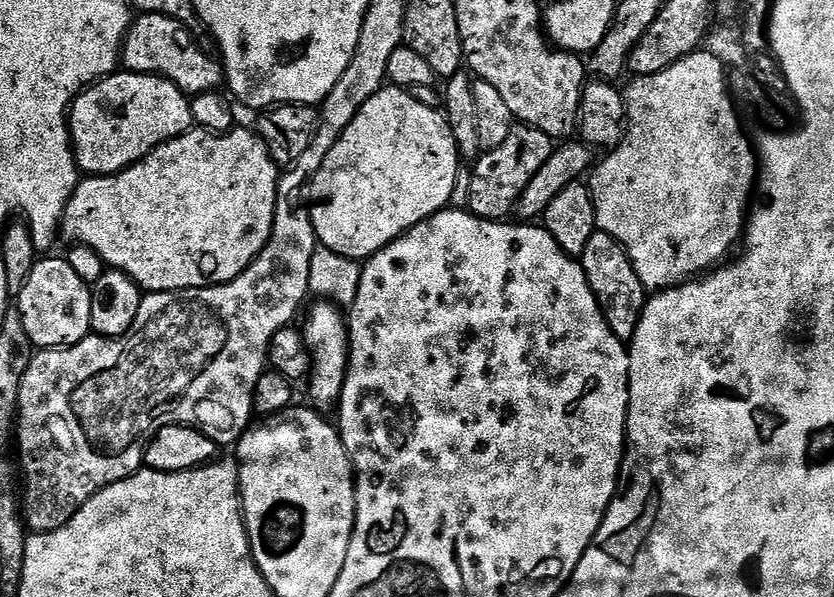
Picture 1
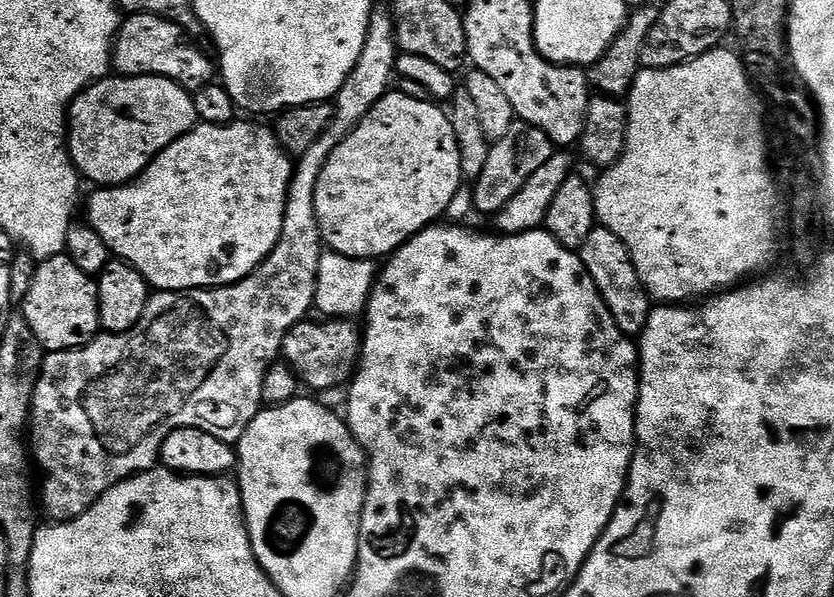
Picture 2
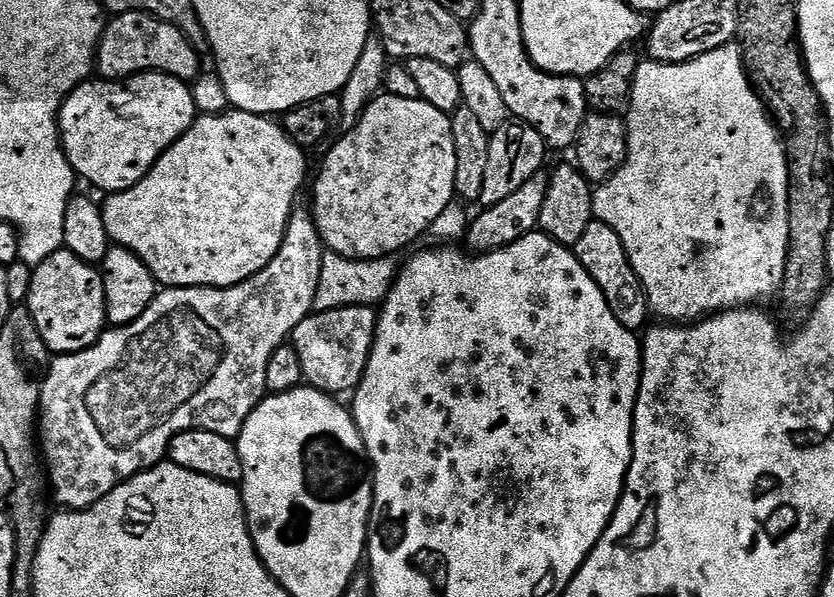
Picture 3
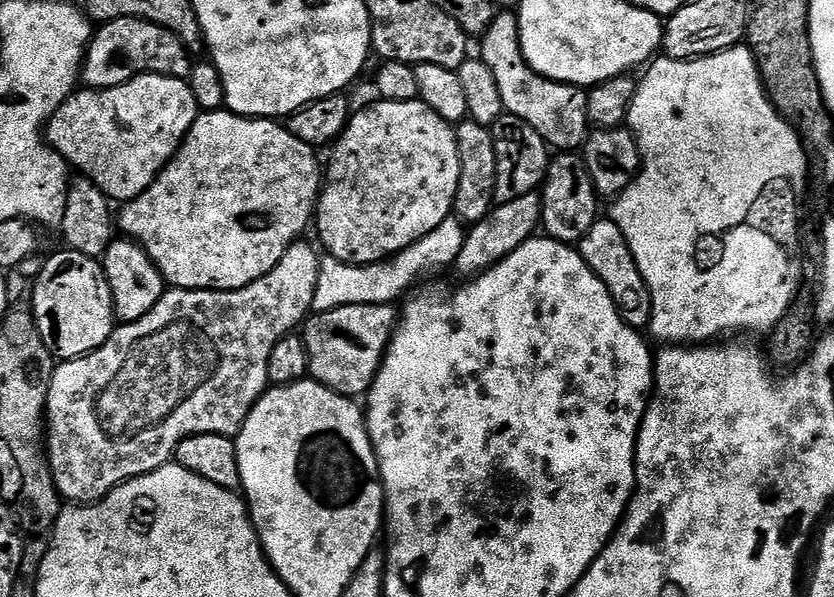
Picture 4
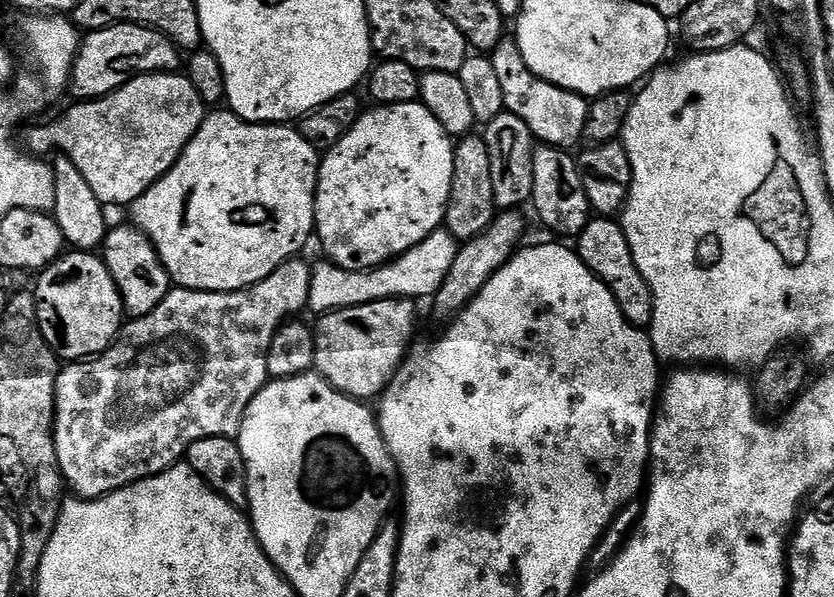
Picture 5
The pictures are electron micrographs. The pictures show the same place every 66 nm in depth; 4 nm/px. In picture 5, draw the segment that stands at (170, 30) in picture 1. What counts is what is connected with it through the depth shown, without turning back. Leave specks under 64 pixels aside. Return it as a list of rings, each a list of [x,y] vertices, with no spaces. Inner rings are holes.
[[[113,22],[109,28],[87,33],[81,39],[80,48],[76,51],[76,60],[72,64],[70,92],[76,95],[77,101],[97,100],[99,96],[110,94],[115,88],[120,88],[134,76],[151,76],[154,72],[175,73],[182,64],[182,53],[176,43],[158,30],[147,28],[141,24],[117,24]]]

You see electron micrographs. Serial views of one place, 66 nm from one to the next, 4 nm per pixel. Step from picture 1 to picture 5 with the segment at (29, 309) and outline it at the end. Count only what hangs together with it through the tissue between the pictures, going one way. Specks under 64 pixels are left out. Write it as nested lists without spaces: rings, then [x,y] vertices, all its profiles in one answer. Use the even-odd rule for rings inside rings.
[[[68,250],[35,277],[36,313],[42,334],[64,362],[83,362],[110,347],[125,323],[124,303],[110,270],[91,251]]]

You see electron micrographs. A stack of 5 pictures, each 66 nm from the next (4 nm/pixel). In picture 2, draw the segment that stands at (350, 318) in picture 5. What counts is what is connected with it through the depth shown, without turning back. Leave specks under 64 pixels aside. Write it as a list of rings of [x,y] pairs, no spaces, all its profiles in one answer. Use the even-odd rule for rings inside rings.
[[[305,318],[286,334],[282,349],[283,363],[289,364],[305,389],[324,392],[327,388],[347,385],[351,381],[360,358],[362,332],[351,319],[332,318],[327,322]]]

